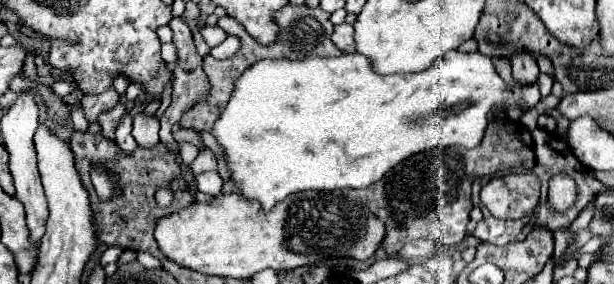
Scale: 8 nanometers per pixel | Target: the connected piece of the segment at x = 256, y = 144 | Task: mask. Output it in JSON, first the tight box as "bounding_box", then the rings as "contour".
{"bounding_box":[214,50,540,212],"contour":[[[450,50],[446,52],[446,56],[438,58],[426,72],[416,72],[416,74],[388,74],[382,76],[374,70],[372,60],[368,60],[364,54],[342,54],[336,58],[314,58],[314,60],[260,60],[258,64],[252,64],[250,68],[246,68],[246,72],[238,78],[236,88],[230,96],[230,102],[226,104],[222,116],[218,118],[216,126],[214,126],[214,138],[218,140],[218,144],[222,144],[222,148],[226,150],[226,158],[232,170],[232,176],[236,180],[238,192],[242,196],[248,196],[248,200],[258,200],[262,204],[262,208],[268,212],[276,202],[284,200],[288,194],[296,194],[296,192],[304,192],[304,190],[350,190],[350,188],[368,188],[372,184],[376,184],[378,180],[382,180],[382,176],[394,168],[396,164],[400,164],[402,160],[406,160],[412,154],[424,152],[424,150],[432,150],[432,148],[450,148],[450,146],[462,146],[462,148],[476,148],[482,138],[484,132],[488,128],[488,120],[492,114],[494,106],[502,106],[502,110],[510,110],[510,108],[532,108],[536,106],[540,100],[540,90],[538,90],[538,82],[534,84],[506,84],[500,74],[494,68],[494,62],[490,56],[482,56],[480,52],[460,52],[460,50]]]}

